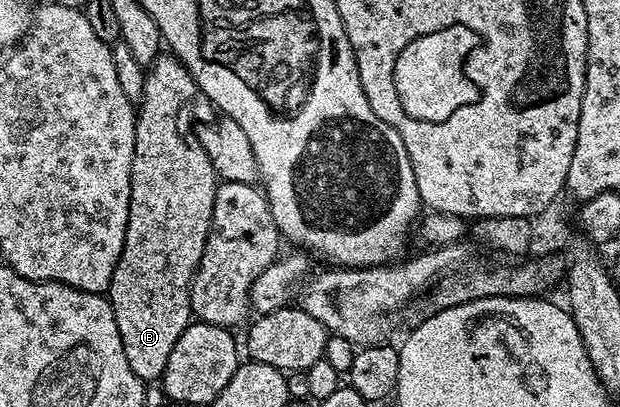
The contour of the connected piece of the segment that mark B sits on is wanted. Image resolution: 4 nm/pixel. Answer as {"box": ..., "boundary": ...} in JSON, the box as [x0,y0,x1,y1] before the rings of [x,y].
{"box":[106,53,218,381],"boundary":[[[162,53],[152,66],[147,68],[144,76],[144,93],[140,98],[138,110],[136,111],[136,136],[134,137],[134,161],[130,165],[130,217],[126,221],[126,241],[122,245],[122,253],[118,257],[118,265],[114,265],[114,277],[110,277],[110,285],[106,292],[106,298],[112,302],[114,309],[114,321],[118,321],[118,333],[122,337],[122,349],[126,349],[126,361],[130,361],[130,369],[139,379],[151,381],[159,380],[166,369],[166,361],[173,351],[178,337],[188,328],[189,323],[193,322],[194,316],[190,305],[190,293],[192,292],[192,278],[196,276],[196,269],[202,261],[202,253],[206,249],[208,234],[212,232],[212,218],[214,217],[214,197],[218,180],[214,165],[210,165],[210,157],[206,157],[206,149],[198,141],[194,125],[209,122],[210,113],[213,114],[214,108],[208,99],[200,91],[200,86],[190,77],[186,65],[171,53]]]}

